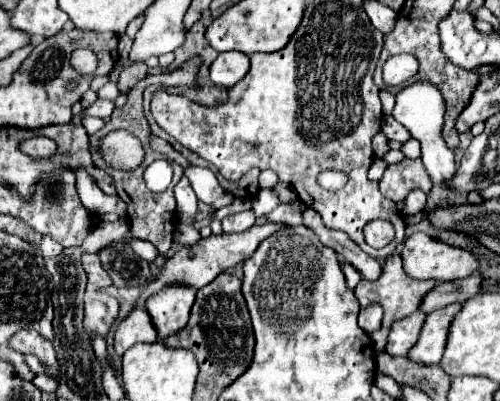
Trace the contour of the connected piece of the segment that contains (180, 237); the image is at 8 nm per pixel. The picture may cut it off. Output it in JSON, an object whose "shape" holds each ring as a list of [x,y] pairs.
{"shape":[[[178,223],[174,233],[174,242],[180,244],[180,246],[194,246],[200,240],[201,236],[197,229],[193,226]]]}

